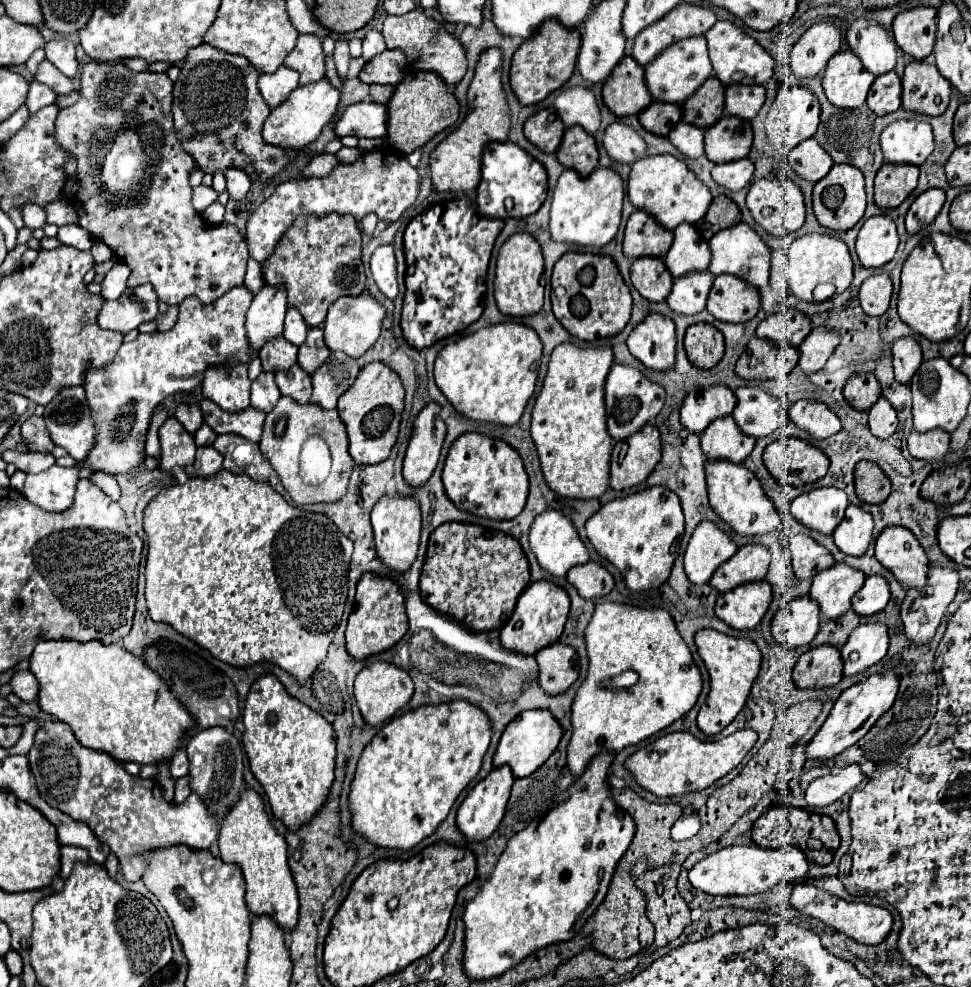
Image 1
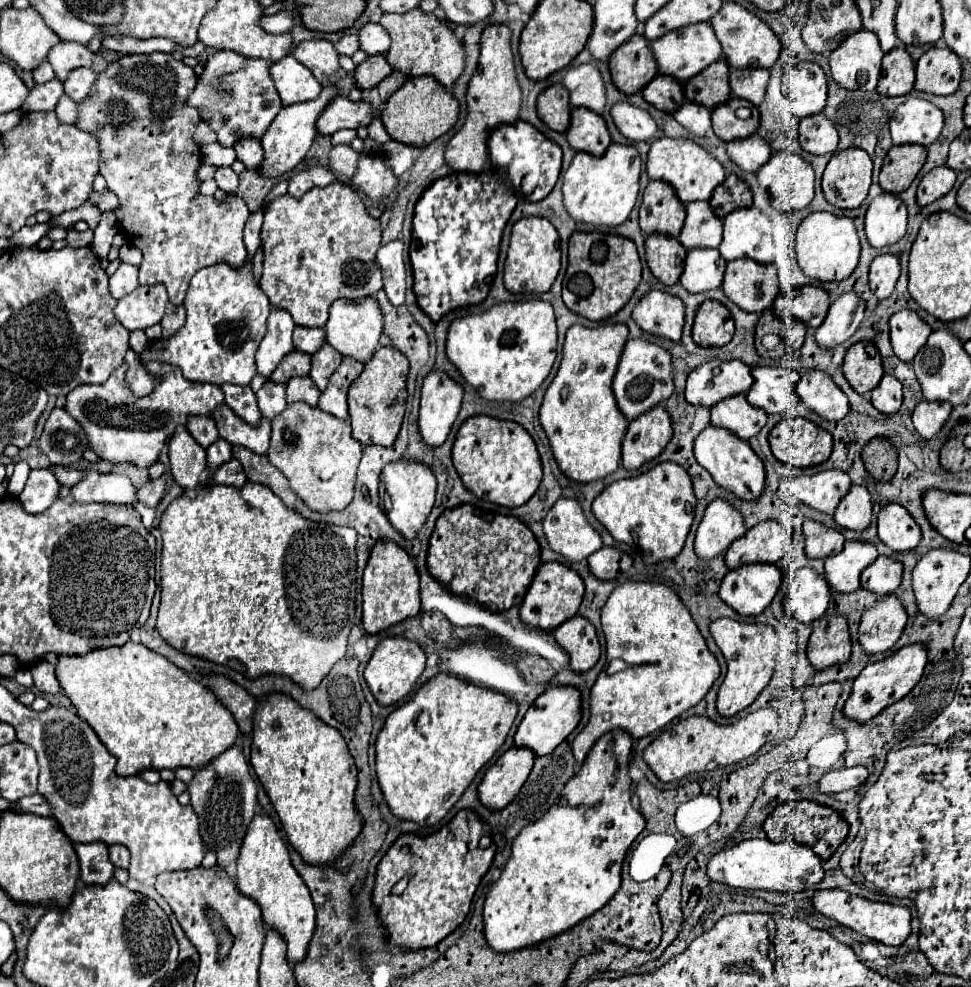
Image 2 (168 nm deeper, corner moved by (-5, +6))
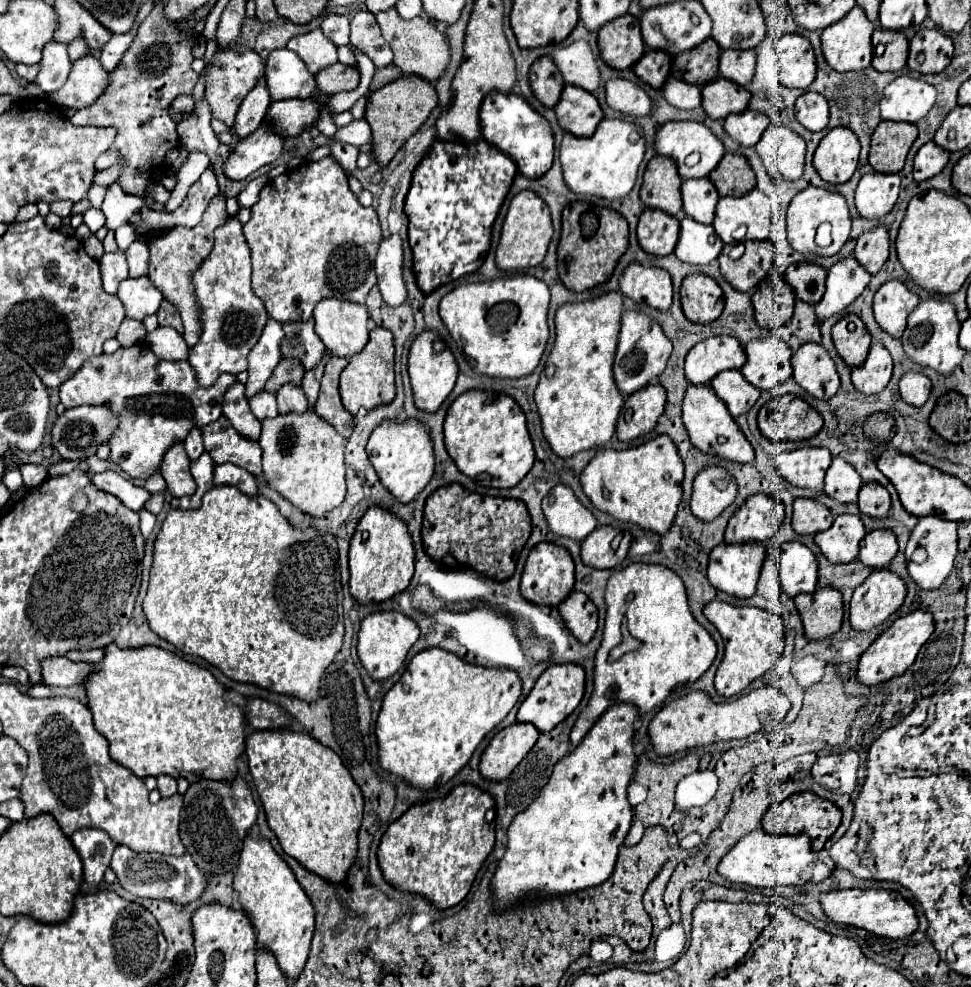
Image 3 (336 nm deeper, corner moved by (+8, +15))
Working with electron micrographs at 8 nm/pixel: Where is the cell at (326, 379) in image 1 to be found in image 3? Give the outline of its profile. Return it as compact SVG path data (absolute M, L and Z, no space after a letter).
M332 357L324 369L324 377L322 377L322 387L320 387L320 395L316 401L314 411L328 423L334 425L334 429L342 435L342 437L350 437L352 429L354 429L354 417L348 415L342 407L340 395L338 395L338 377L342 373L342 369L348 365L346 357Z

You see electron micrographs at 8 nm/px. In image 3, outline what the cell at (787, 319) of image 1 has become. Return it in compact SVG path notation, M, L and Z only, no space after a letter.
M808 263L790 265L784 271L784 279L792 287L794 295L808 305L816 305L824 295L826 271L818 265L808 265Z

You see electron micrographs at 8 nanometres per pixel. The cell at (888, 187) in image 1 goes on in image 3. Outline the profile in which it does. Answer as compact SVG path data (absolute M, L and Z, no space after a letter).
M882 121L872 135L868 157L872 169L878 173L900 173L916 135L916 125Z

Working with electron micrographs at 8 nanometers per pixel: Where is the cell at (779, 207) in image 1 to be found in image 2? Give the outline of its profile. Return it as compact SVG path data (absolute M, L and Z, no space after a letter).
M789 150L771 154L769 162L757 172L761 186L767 186L771 204L781 212L803 210L813 200L815 170L803 156Z

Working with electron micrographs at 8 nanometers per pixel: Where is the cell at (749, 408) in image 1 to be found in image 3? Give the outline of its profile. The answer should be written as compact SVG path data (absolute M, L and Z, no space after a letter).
M778 335L746 345L746 363L740 369L744 379L760 391L772 391L776 385L792 377L790 347Z

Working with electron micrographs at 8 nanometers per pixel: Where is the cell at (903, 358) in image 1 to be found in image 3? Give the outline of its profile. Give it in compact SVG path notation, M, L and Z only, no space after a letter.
M886 281L874 297L876 323L884 329L884 333L900 339L906 329L906 319L916 309L918 301L918 295L914 295L904 283Z

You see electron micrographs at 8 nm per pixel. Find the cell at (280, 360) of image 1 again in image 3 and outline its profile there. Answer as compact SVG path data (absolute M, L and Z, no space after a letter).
M282 359L282 361L276 365L276 369L272 371L272 375L270 375L270 379L266 381L264 389L270 391L270 393L274 393L280 385L284 385L284 383L288 383L288 381L300 383L300 381L302 381L302 375L304 375L304 367L300 365L298 359Z

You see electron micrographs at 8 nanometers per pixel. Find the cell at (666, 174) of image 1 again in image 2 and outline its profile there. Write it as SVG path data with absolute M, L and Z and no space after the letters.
M659 138L653 142L647 156L649 178L659 178L675 188L683 204L695 200L709 200L713 190L725 180L725 168L703 146L691 138Z

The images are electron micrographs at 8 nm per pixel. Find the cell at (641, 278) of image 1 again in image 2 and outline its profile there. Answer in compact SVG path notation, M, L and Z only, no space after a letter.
M649 234L645 242L645 252L651 272L663 284L679 282L687 250L681 246L681 242L677 242L677 238L669 238L665 234Z

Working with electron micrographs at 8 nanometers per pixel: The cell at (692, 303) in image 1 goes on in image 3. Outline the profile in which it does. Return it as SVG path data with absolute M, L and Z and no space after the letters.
M684 217L680 221L680 239L674 255L688 265L710 265L722 253L724 243L716 237L712 225L700 225Z

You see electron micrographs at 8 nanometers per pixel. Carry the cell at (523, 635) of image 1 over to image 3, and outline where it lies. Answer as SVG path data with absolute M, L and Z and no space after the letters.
M544 543L544 545L536 545L524 565L522 571L522 583L520 583L520 593L536 605L552 605L556 607L558 603L562 603L570 591L574 587L574 563L572 557L566 549L552 545L552 543Z

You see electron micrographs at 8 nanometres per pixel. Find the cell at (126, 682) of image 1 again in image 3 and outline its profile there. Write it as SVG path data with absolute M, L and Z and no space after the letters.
M110 643L104 647L104 659L100 663L90 663L92 665L92 671L90 675L84 679L84 687L86 687L86 697L88 697L88 709L92 711L92 717L94 717L94 727L108 739L110 743L110 757L120 763L122 767L130 769L134 775L138 777L146 777L146 775L152 775L152 777L158 777L160 773L166 773L166 775L172 775L172 777L178 777L182 775L184 779L188 779L190 783L206 777L206 779L232 779L238 771L236 767L236 757L242 753L242 747L244 747L244 737L246 737L246 731L244 731L244 715L242 715L242 709L236 707L232 701L226 701L224 699L224 687L212 677L212 673L208 673L206 669L194 665L194 663L186 663L184 659L180 659L178 655L170 653L170 651L164 651L160 647L152 647L152 645L144 645L144 647L128 647L128 649L120 649L116 643Z

